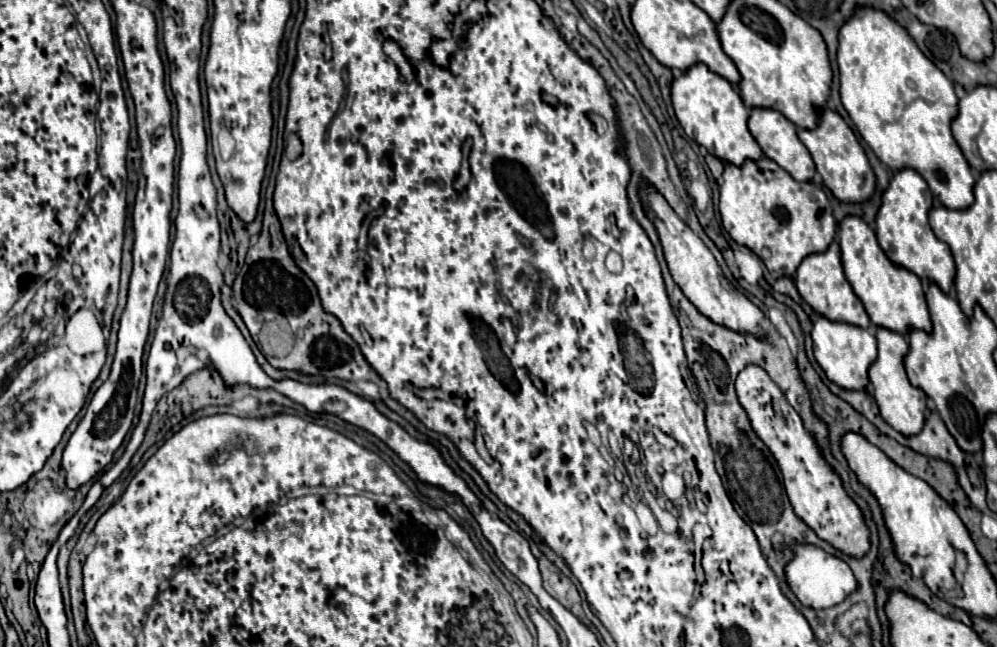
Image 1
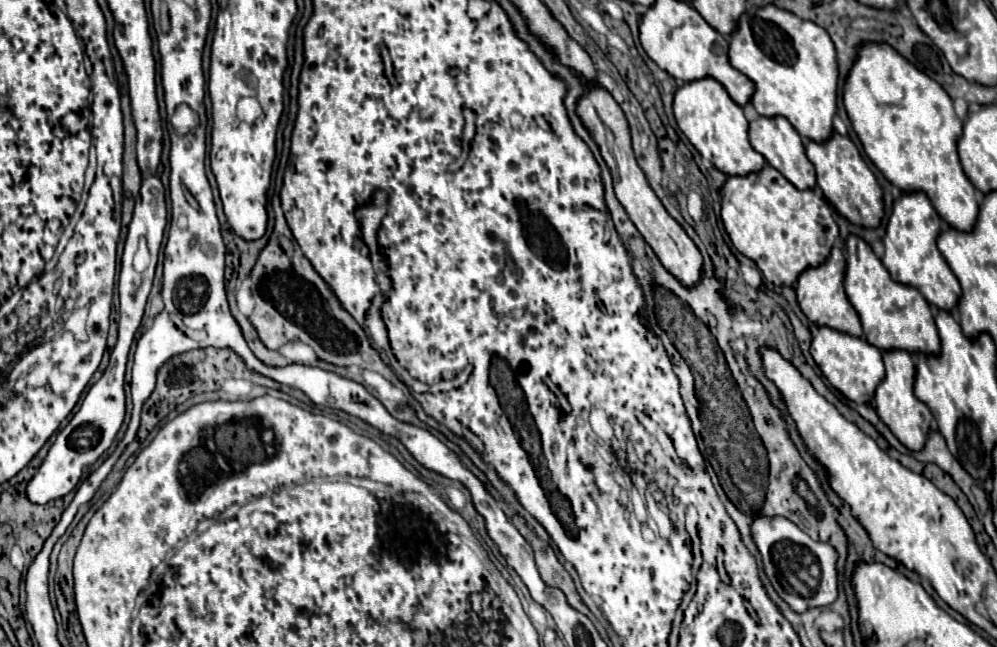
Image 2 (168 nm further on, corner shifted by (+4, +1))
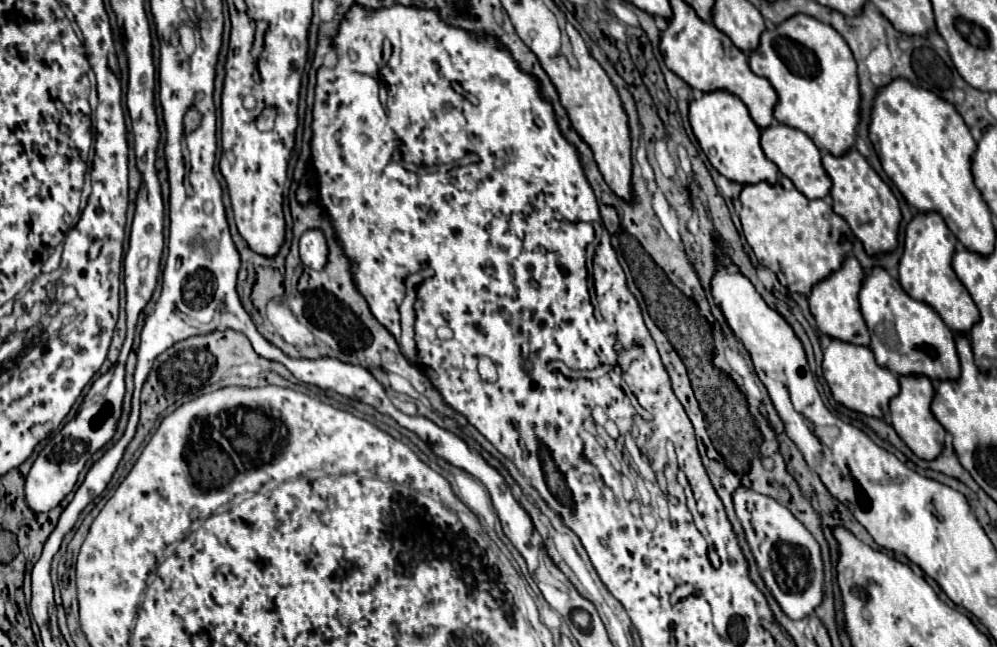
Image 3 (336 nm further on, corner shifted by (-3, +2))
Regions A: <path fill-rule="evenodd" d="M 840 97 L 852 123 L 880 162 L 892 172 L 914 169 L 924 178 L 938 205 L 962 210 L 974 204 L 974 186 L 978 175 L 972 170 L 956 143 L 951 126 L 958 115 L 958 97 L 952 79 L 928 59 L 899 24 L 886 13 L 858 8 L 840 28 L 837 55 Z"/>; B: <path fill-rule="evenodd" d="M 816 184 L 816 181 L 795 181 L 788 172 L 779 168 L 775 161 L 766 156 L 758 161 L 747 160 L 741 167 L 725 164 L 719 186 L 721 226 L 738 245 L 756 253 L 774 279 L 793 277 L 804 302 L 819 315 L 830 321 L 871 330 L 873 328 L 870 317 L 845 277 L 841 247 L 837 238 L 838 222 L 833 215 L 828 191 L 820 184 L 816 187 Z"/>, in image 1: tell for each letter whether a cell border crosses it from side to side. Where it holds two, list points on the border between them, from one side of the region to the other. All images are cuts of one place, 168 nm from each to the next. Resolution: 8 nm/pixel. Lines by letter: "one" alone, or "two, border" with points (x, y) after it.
A: one
B: two, border (836, 237), (825, 250), (808, 255), (799, 264), (793, 276)

